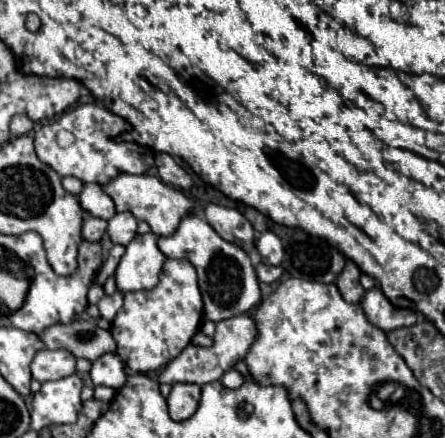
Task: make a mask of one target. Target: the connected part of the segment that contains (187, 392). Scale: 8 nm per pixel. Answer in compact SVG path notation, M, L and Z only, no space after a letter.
M174 384L172 392L168 396L170 418L176 420L176 422L188 420L196 412L198 400L200 400L200 386L194 386L194 384Z

